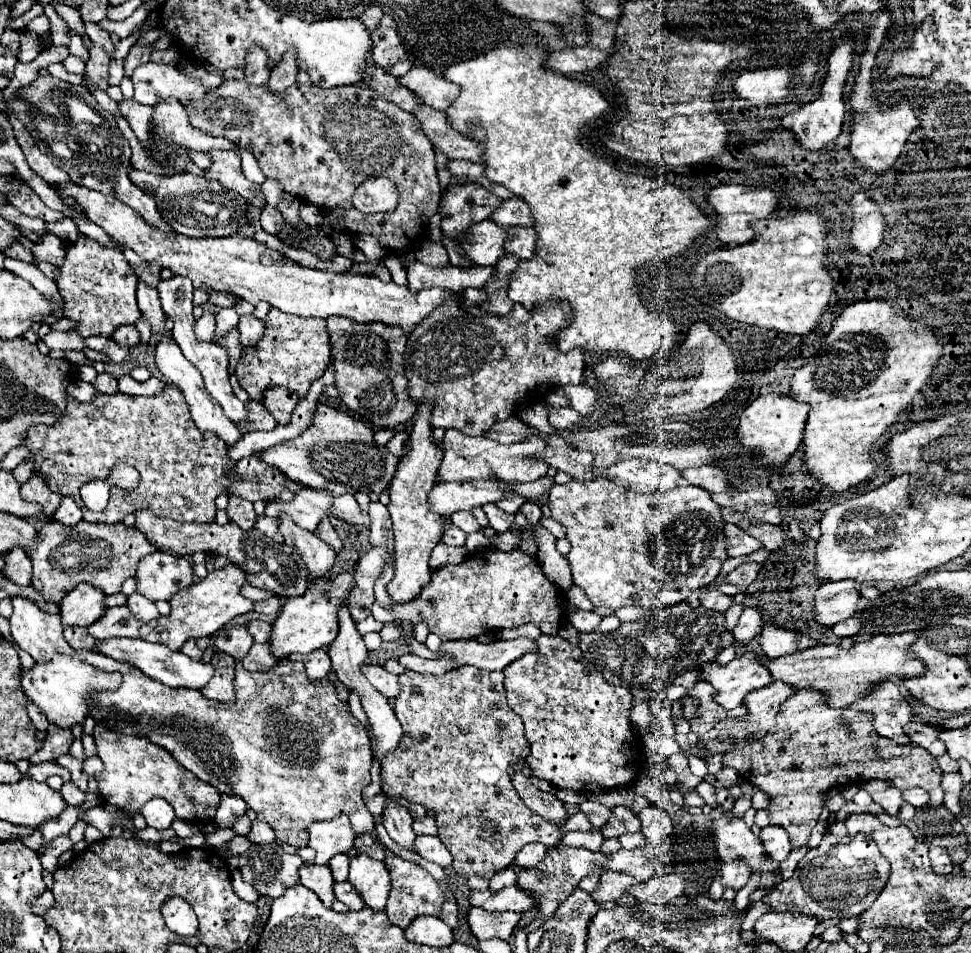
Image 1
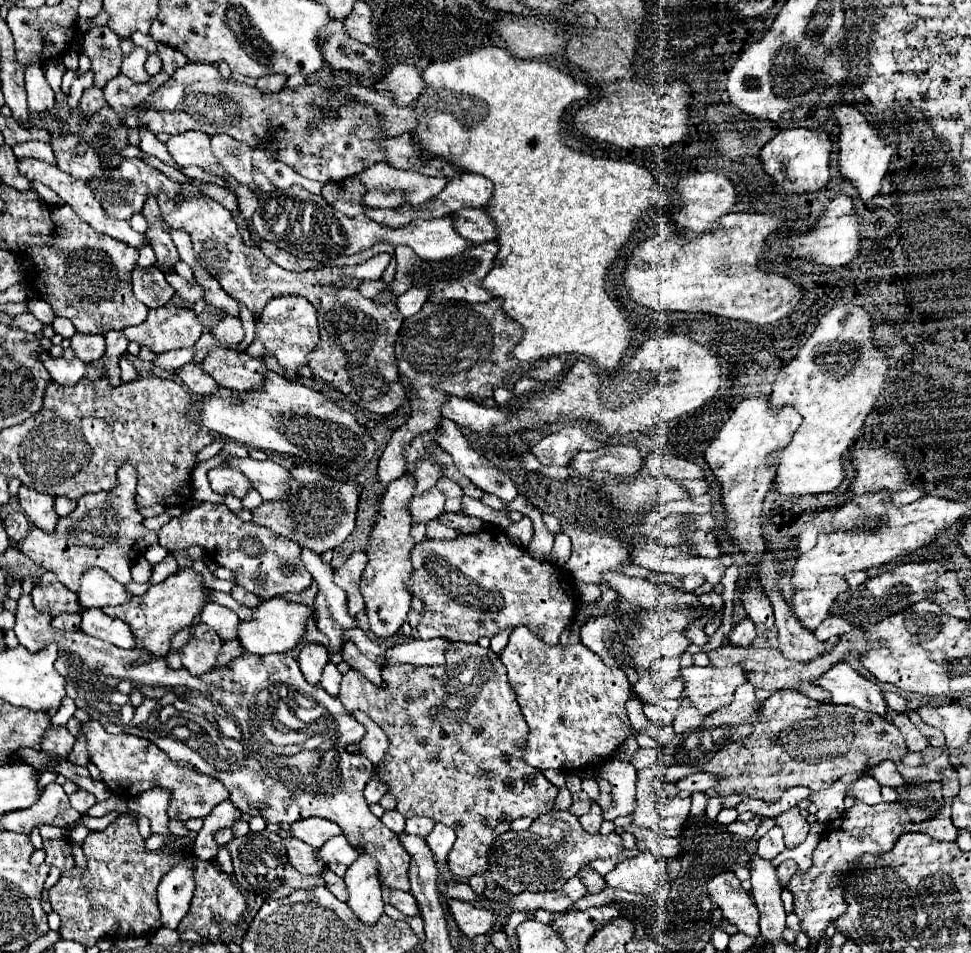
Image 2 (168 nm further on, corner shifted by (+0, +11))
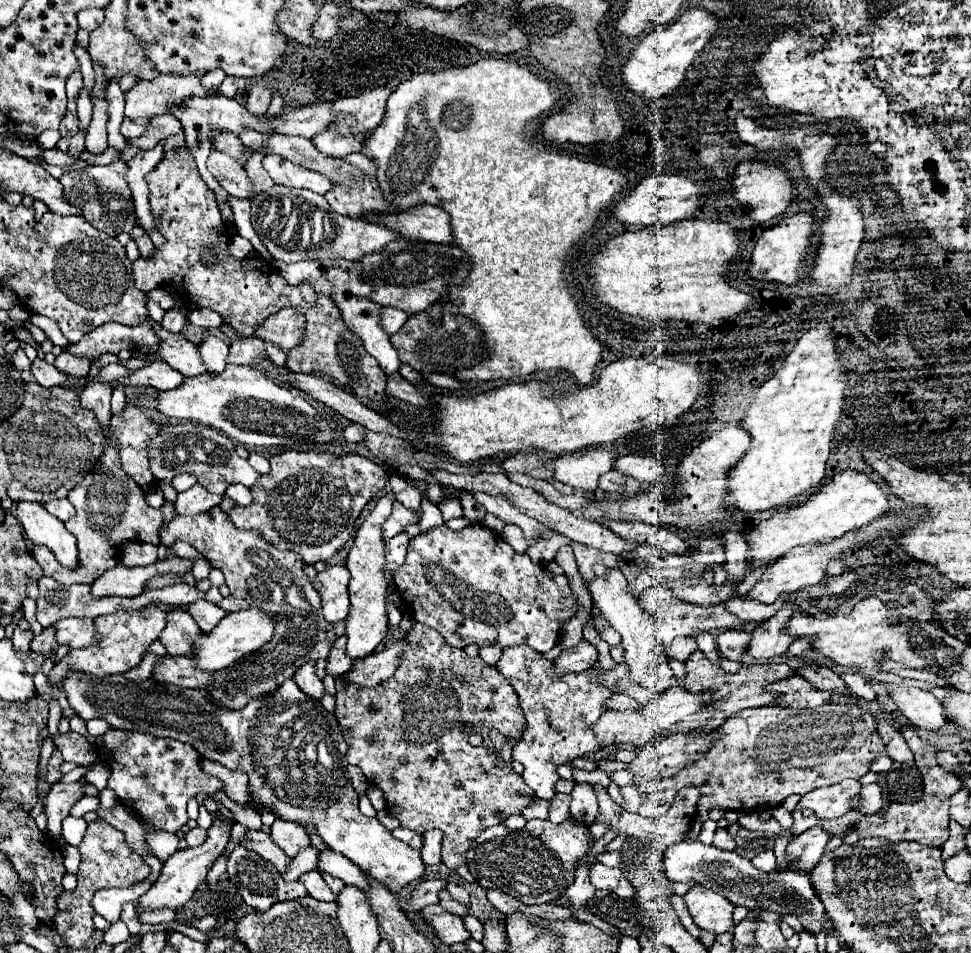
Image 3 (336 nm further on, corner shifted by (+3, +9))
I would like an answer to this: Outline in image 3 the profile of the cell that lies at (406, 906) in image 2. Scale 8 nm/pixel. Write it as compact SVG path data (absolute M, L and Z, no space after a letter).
M324 850L318 854L318 870L332 874L332 876L344 880L346 884L358 886L360 890L368 890L366 874L354 862L350 862L342 854L336 854L334 850Z

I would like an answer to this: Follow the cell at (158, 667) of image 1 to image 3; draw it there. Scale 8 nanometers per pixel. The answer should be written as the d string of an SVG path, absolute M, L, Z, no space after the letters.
M64 618L54 624L58 646L86 648L98 642L94 632L94 620L90 618Z

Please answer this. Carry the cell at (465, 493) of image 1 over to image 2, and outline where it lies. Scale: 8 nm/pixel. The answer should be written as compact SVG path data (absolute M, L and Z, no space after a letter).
M433 486L427 492L423 492L423 496L415 496L411 500L411 514L415 516L417 524L429 522L439 514L443 514L443 506L445 506L445 494L437 486Z

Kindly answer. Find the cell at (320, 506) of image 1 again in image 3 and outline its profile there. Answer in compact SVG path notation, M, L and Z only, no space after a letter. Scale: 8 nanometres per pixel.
M170 420L160 426L160 432L148 442L148 460L150 470L160 484L168 484L176 472L188 472L198 478L198 484L204 486L212 494L224 494L230 484L252 486L258 480L258 472L248 464L248 460L240 458L234 450L234 442L212 430L210 426L194 424L188 420Z

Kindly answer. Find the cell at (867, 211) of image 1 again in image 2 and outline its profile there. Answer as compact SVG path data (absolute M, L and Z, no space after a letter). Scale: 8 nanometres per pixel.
M839 196L829 202L827 210L819 218L813 232L809 232L807 236L801 236L801 234L791 236L787 244L791 246L793 256L797 258L807 258L807 260L813 260L817 264L827 264L827 266L839 266L839 264L849 264L859 254L861 250L859 234L861 234L861 224L853 206L853 198Z

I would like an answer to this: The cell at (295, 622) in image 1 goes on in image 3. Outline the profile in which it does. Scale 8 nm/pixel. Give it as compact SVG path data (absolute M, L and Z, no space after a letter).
M256 608L226 614L214 630L210 630L208 634L202 634L196 640L196 644L192 644L192 656L196 660L194 666L204 672L214 672L214 670L232 666L244 654L250 654L252 650L258 650L258 646L264 646L264 642L272 638L272 632L274 632L272 626L274 626L272 618L266 612Z

